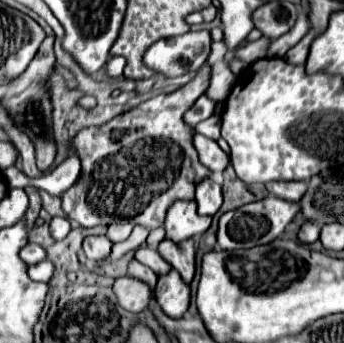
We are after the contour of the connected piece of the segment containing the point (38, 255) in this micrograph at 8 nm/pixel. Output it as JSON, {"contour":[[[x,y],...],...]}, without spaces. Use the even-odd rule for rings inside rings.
{"contour":[[[27,243],[23,249],[21,249],[21,259],[27,263],[27,265],[35,265],[39,261],[43,261],[47,257],[45,249],[41,245],[35,245],[35,243]]]}

